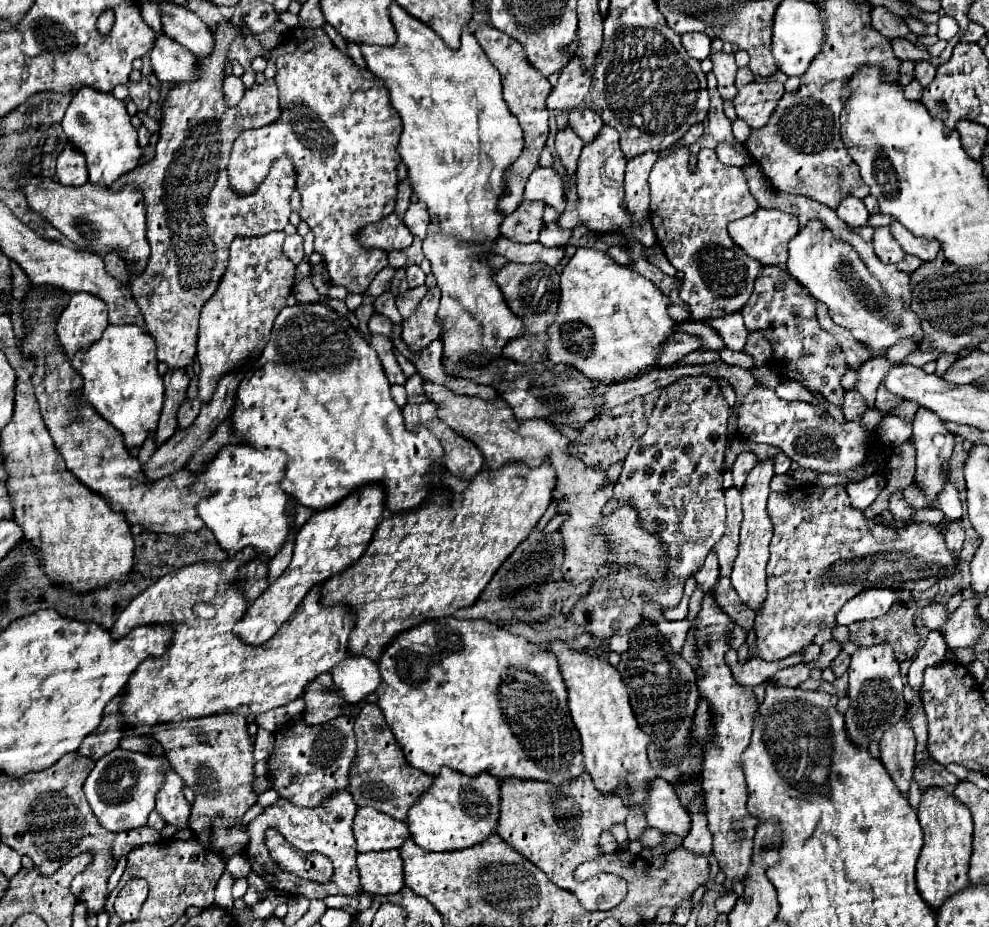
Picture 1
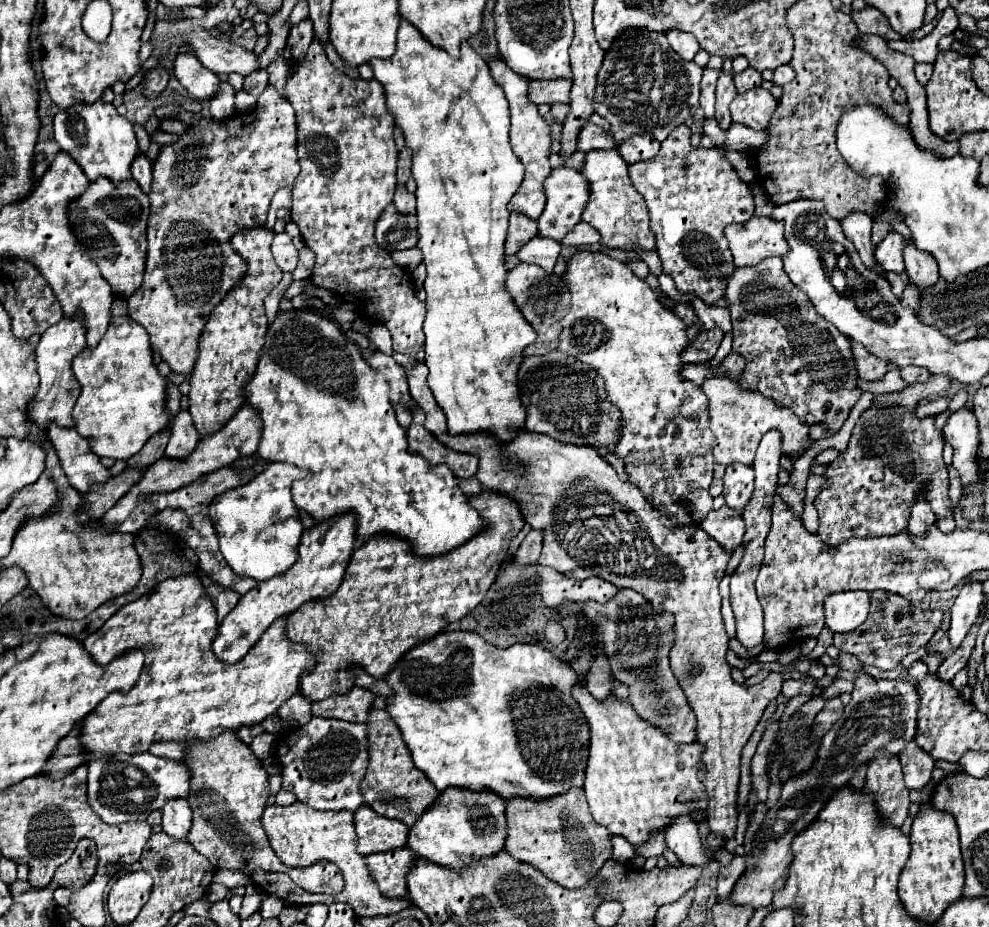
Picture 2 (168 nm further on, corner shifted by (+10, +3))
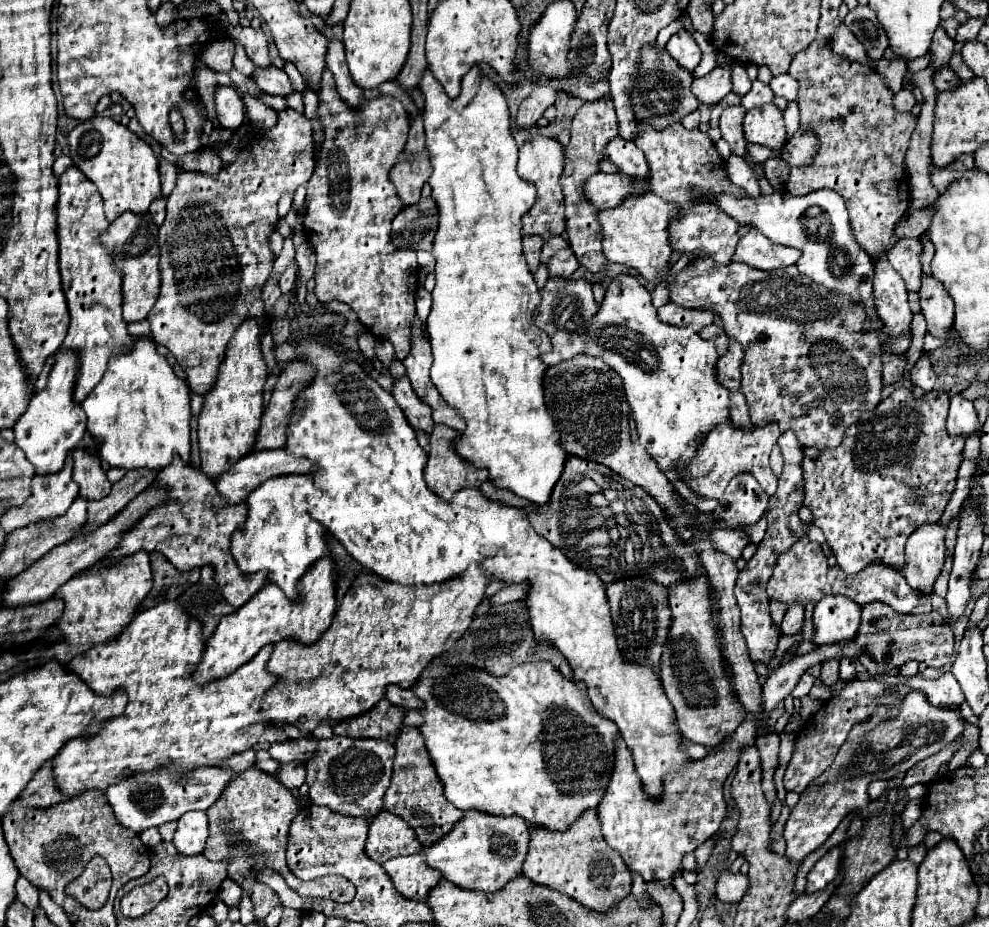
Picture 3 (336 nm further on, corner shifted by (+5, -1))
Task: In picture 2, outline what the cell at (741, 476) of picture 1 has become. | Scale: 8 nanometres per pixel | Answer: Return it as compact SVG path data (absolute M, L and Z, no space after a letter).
M728 465L724 475L724 499L730 509L742 511L754 491L754 471L748 465Z

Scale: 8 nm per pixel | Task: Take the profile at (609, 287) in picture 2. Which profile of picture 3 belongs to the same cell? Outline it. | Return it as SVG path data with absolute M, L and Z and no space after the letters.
M621 273L609 283L605 297L595 317L591 317L591 325L585 333L585 355L603 359L615 373L619 373L627 403L631 407L631 417L635 419L639 441L659 463L659 469L673 481L673 467L679 459L679 453L687 449L697 437L705 437L717 423L729 419L729 391L715 379L715 361L719 357L715 345L701 339L693 329L663 323L651 303L651 293L629 273Z

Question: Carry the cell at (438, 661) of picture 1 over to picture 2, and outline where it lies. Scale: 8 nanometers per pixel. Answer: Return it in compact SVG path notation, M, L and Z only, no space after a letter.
M454 631L454 633L440 633L434 639L416 645L416 649L410 649L400 663L386 675L388 685L394 689L394 697L388 699L388 713L394 717L398 723L402 737L412 753L414 765L426 773L426 777L438 787L438 791L444 791L448 787L460 787L460 789L470 789L470 791L492 791L500 795L502 799L512 799L512 797L526 797L534 801L550 799L556 795L568 793L572 787L582 787L584 785L584 775L586 775L586 761L588 761L588 747L590 747L590 727L580 711L576 699L572 697L572 687L582 683L582 677L572 671L572 667L558 657L554 657L548 649L540 645L512 645L508 649L498 649L494 645L486 645L482 637L470 631Z

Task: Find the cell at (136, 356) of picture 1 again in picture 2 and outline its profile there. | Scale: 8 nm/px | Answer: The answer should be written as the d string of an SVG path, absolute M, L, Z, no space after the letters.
M114 317L106 335L100 339L96 349L84 349L82 355L74 359L74 375L80 383L80 397L74 405L74 421L76 431L90 441L90 449L98 457L110 457L110 459L130 459L136 455L144 443L156 435L162 433L170 423L170 413L166 409L166 395L168 395L168 383L158 373L154 361L152 361L152 349L148 341L148 333L142 325L138 325L130 317Z

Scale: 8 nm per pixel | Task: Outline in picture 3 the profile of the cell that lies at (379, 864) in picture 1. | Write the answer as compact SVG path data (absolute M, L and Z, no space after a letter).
M393 857L383 863L385 873L391 877L395 889L413 901L425 901L427 891L441 879L441 873L431 869L423 857Z

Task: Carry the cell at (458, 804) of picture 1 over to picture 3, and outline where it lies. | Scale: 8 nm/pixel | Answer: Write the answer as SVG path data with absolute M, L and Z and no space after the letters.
M465 811L463 819L439 841L423 847L419 853L425 861L443 873L443 877L463 889L493 893L521 873L529 849L529 825L521 817L495 817L491 813Z

